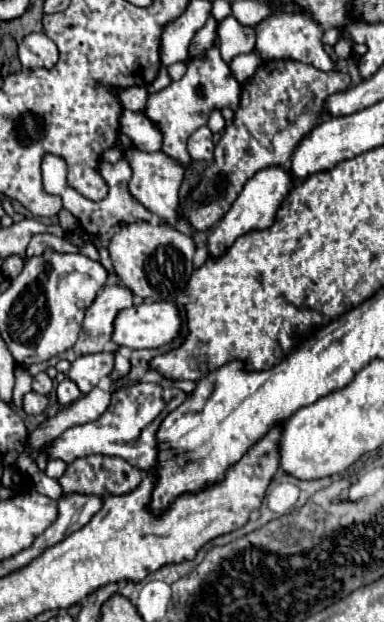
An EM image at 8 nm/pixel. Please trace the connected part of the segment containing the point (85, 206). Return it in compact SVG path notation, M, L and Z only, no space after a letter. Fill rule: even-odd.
M120 158L116 164L100 164L100 174L104 176L104 180L108 182L108 196L102 202L92 202L82 198L76 190L60 190L60 198L64 200L64 208L70 210L80 224L84 226L84 230L88 234L96 234L96 236L110 236L114 234L114 230L118 230L122 224L132 224L136 220L148 222L150 220L150 212L138 204L130 194L128 194L128 180L130 180L130 166L124 158ZM104 170L104 172L102 172ZM138 204L138 206L136 206Z

